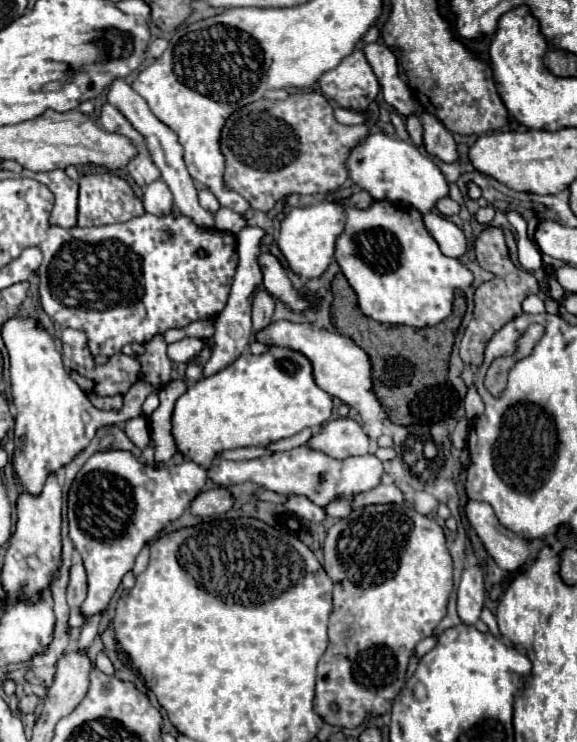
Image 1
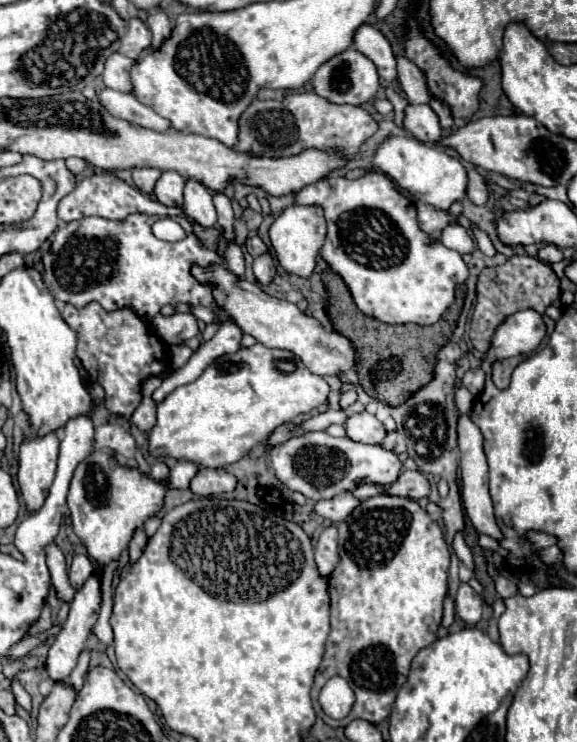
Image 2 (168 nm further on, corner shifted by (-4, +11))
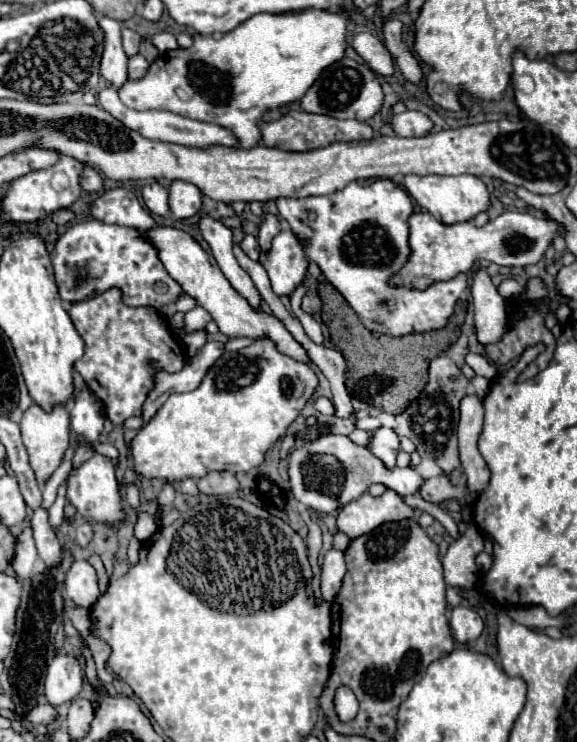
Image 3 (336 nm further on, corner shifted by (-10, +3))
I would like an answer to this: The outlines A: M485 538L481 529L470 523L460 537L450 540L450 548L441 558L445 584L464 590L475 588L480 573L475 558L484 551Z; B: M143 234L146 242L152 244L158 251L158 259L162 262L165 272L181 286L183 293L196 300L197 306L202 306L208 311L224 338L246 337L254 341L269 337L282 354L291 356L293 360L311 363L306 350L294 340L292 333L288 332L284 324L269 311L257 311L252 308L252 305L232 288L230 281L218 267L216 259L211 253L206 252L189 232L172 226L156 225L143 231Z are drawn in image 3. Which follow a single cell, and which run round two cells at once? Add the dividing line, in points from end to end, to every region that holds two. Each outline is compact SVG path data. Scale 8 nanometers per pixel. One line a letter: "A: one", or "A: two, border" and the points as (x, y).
A: one
B: one

